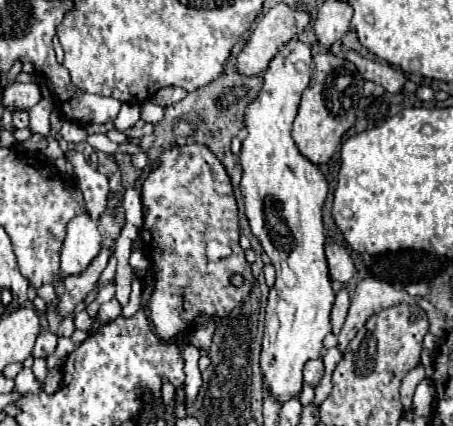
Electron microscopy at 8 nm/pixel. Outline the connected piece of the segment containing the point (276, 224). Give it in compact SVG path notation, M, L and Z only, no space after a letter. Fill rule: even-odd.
M291 39L271 59L263 73L261 91L247 105L243 115L247 129L241 147L241 193L245 199L245 215L253 235L259 239L277 271L277 281L269 293L261 349L263 381L277 403L299 397L303 387L303 367L307 361L321 357L323 339L331 333L329 313L335 299L323 253L325 235L321 221L321 207L329 185L319 167L299 153L291 137L291 125L297 117L301 93L311 79L309 63L311 47L299 39Z

